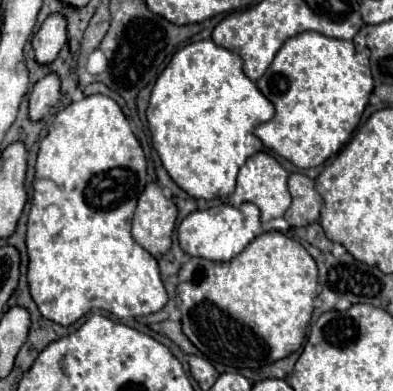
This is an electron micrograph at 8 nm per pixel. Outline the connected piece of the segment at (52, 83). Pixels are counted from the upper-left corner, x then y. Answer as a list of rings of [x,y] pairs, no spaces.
[[[47,73],[45,77],[41,77],[35,83],[33,93],[29,97],[29,117],[33,121],[39,121],[39,119],[43,119],[43,115],[49,115],[51,107],[61,97],[59,87],[61,87],[61,83],[59,83],[59,75],[57,73]]]

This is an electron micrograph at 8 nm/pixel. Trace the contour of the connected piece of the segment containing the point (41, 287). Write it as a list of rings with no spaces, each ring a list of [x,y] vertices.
[[[89,95],[55,115],[47,137],[39,145],[35,193],[27,223],[31,297],[41,315],[63,327],[73,325],[91,309],[103,309],[125,319],[157,313],[167,303],[157,259],[131,237],[131,219],[137,197],[145,189],[145,155],[121,107],[105,95]]]

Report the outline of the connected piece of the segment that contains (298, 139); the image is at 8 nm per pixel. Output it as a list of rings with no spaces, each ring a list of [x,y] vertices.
[[[305,31],[283,43],[267,73],[257,81],[259,91],[275,105],[275,117],[261,123],[255,135],[277,155],[301,169],[317,167],[351,139],[373,91],[369,51],[357,51],[353,41]]]

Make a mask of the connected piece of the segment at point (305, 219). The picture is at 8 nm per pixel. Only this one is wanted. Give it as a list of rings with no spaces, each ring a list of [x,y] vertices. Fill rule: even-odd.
[[[293,173],[289,177],[289,191],[293,197],[291,207],[285,213],[285,219],[291,227],[305,227],[309,223],[315,223],[319,219],[323,199],[315,191],[313,179],[301,173]]]

